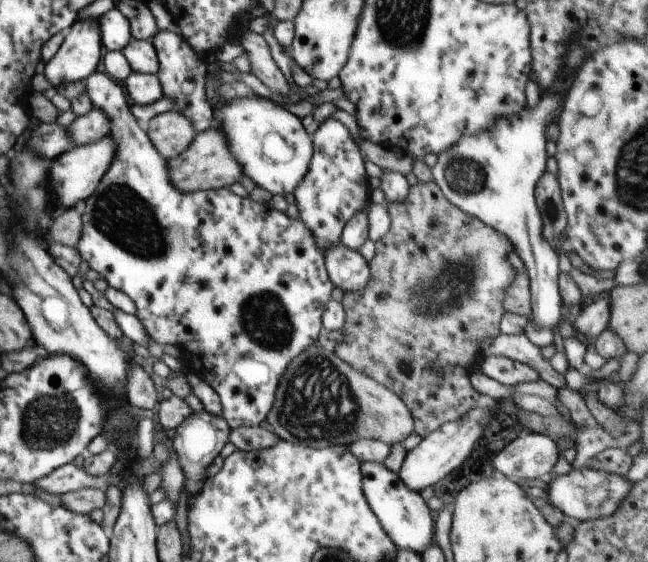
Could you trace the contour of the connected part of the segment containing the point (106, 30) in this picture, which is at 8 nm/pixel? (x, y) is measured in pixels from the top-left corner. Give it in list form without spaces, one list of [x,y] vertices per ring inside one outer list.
[[[116,7],[97,18],[97,22],[102,44],[108,51],[121,51],[133,38],[128,19]]]

